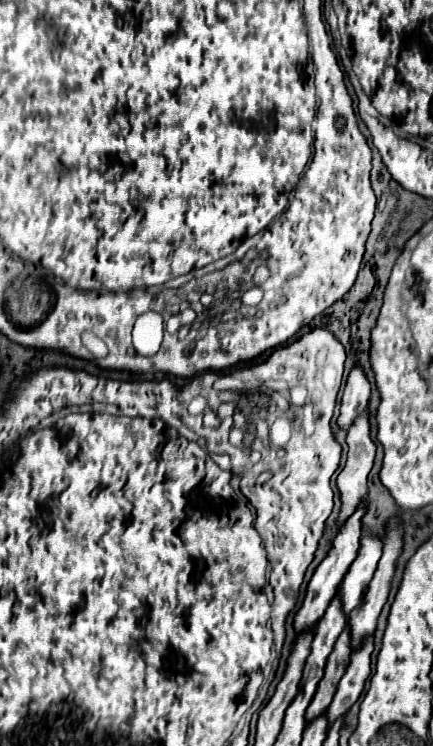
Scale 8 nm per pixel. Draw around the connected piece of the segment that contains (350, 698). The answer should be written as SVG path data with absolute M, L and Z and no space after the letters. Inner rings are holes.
M374 636L366 638L358 650L352 652L350 656L350 664L338 684L338 690L334 694L334 700L332 704L328 706L328 720L330 724L346 714L346 710L350 710L350 706L358 700L362 688L364 688L364 682L366 678L370 676L370 654L372 654L372 648L374 648Z

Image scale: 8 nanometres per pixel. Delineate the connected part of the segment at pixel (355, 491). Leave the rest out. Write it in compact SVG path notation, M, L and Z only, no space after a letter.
M364 410L354 418L354 426L348 428L348 462L346 468L338 476L338 488L342 494L342 512L338 516L338 524L342 524L358 506L362 498L368 494L366 478L374 464L376 442L372 440L370 430L370 414Z

